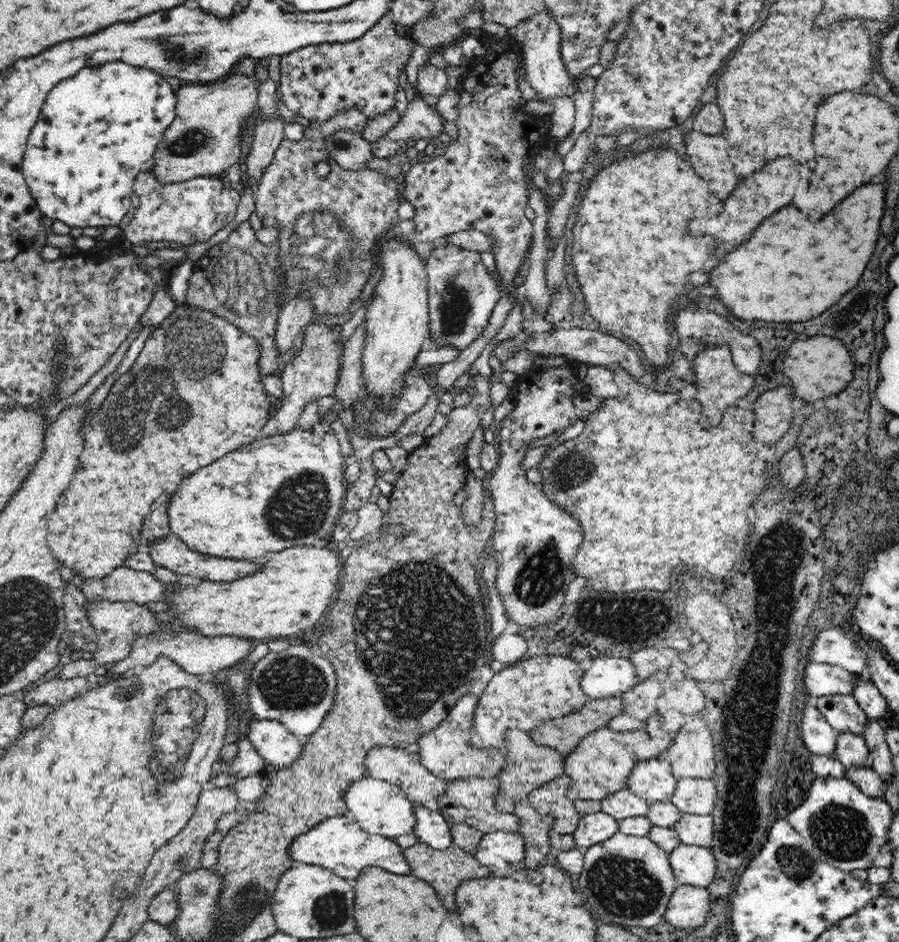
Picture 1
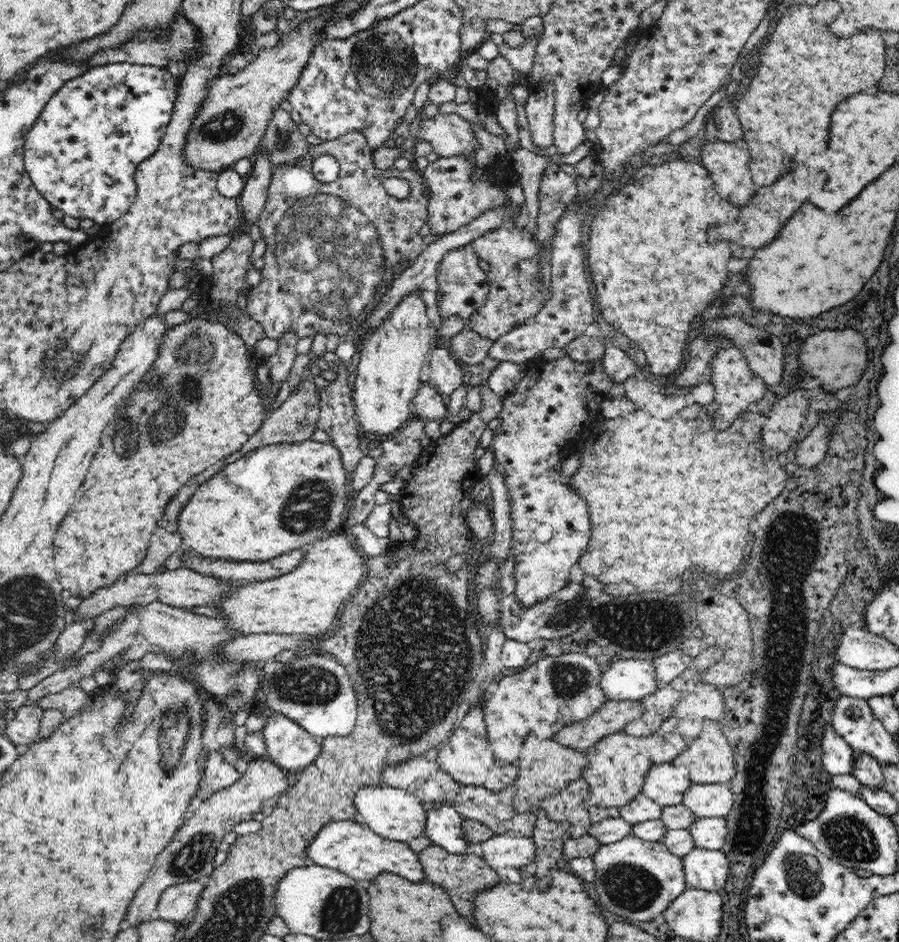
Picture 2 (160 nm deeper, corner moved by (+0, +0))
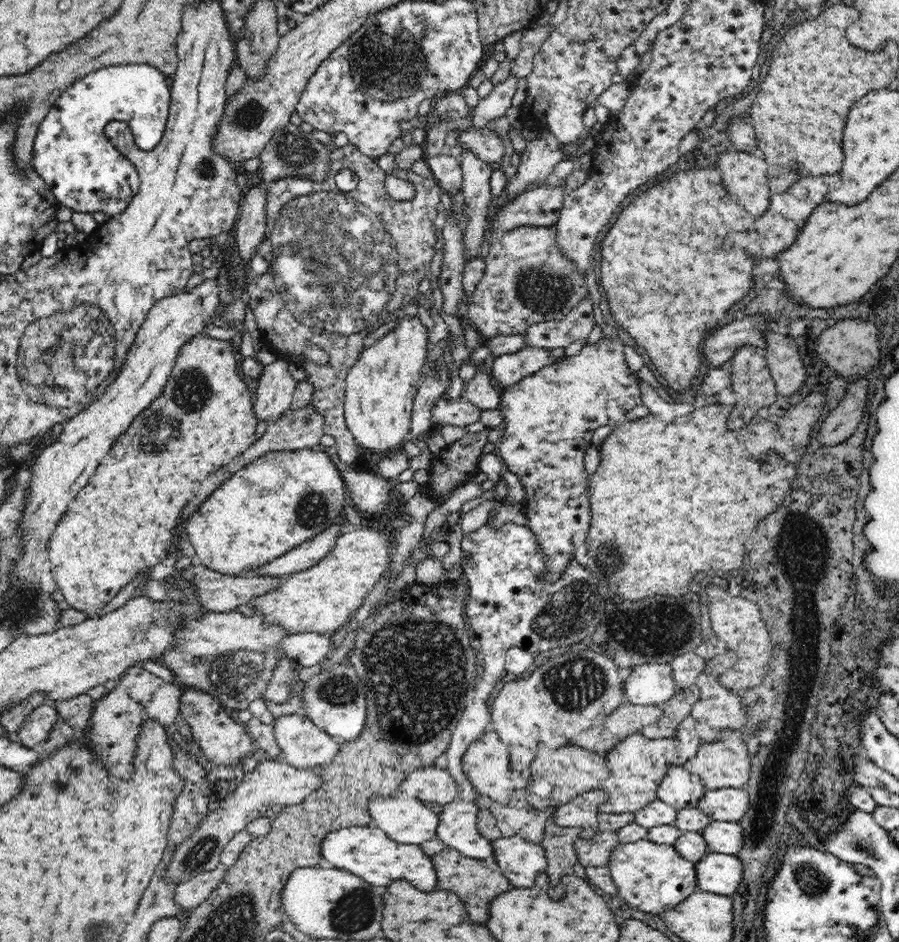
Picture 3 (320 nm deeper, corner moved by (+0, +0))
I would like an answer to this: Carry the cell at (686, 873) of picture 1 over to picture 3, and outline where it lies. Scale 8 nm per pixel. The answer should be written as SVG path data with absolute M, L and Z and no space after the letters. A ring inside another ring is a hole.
M708 852L695 865L696 884L700 891L732 896L742 880L742 863L737 856Z

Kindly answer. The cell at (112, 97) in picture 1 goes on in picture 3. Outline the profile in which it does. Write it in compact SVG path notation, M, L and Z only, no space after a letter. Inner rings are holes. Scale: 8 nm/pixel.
M126 64L126 66L110 66L96 70L74 86L70 86L37 128L31 156L33 170L44 179L52 194L56 195L59 204L67 206L75 212L103 212L111 217L118 216L131 204L135 194L140 190L140 175L131 160L119 151L105 135L105 126L112 121L126 122L134 144L141 151L151 151L162 140L167 127L167 118L171 106L171 77L160 72L159 68L150 64Z

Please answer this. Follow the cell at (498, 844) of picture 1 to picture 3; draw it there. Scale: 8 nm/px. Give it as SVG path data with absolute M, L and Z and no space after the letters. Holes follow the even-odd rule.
M521 835L493 840L492 847L494 860L512 887L532 888L536 876L549 866L544 847Z

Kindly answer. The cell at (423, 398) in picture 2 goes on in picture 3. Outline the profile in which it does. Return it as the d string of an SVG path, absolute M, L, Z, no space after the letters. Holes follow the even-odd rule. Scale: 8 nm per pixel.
M440 398L432 408L432 422L435 428L447 424L465 427L480 420L480 411L481 409L466 399L446 400Z

